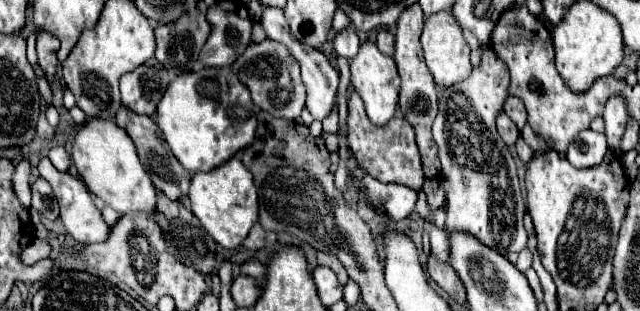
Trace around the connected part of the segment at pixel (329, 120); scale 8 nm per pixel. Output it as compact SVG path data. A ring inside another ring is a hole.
M336 95L335 106L333 107L331 114L322 120L322 132L337 134L339 130L338 122L338 98Z

